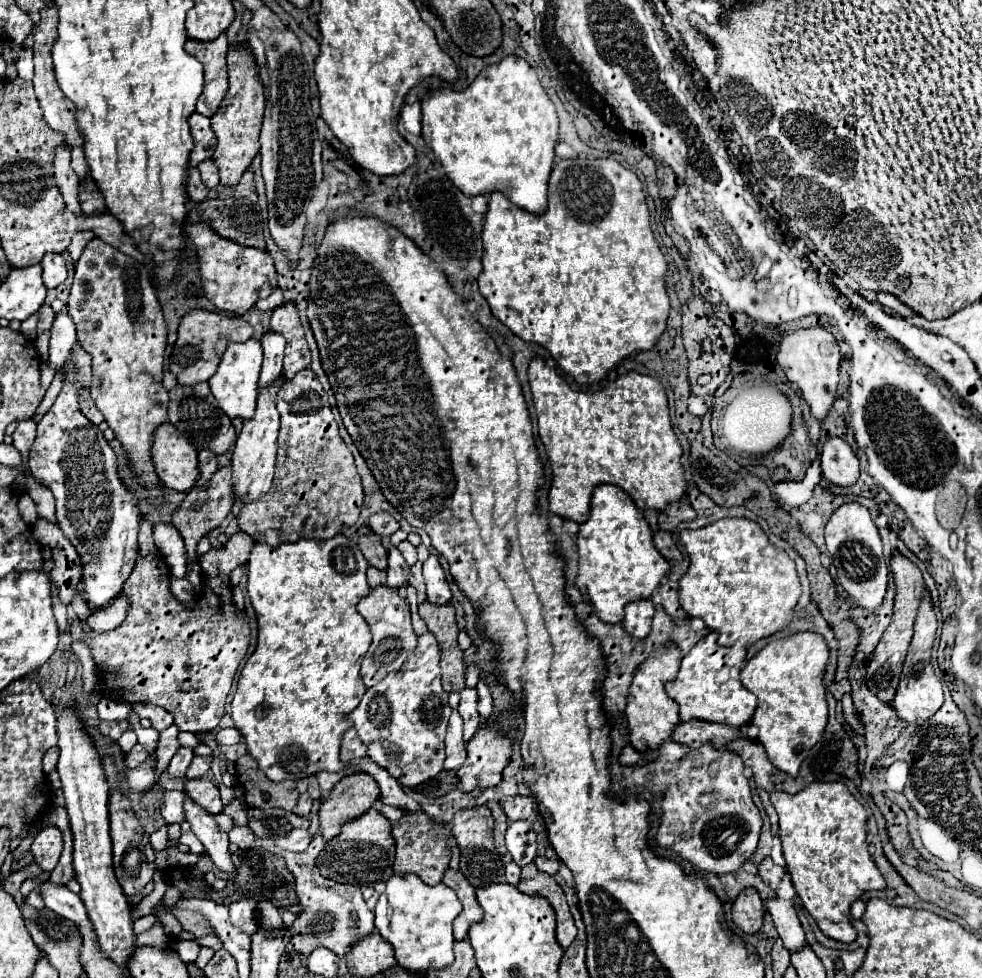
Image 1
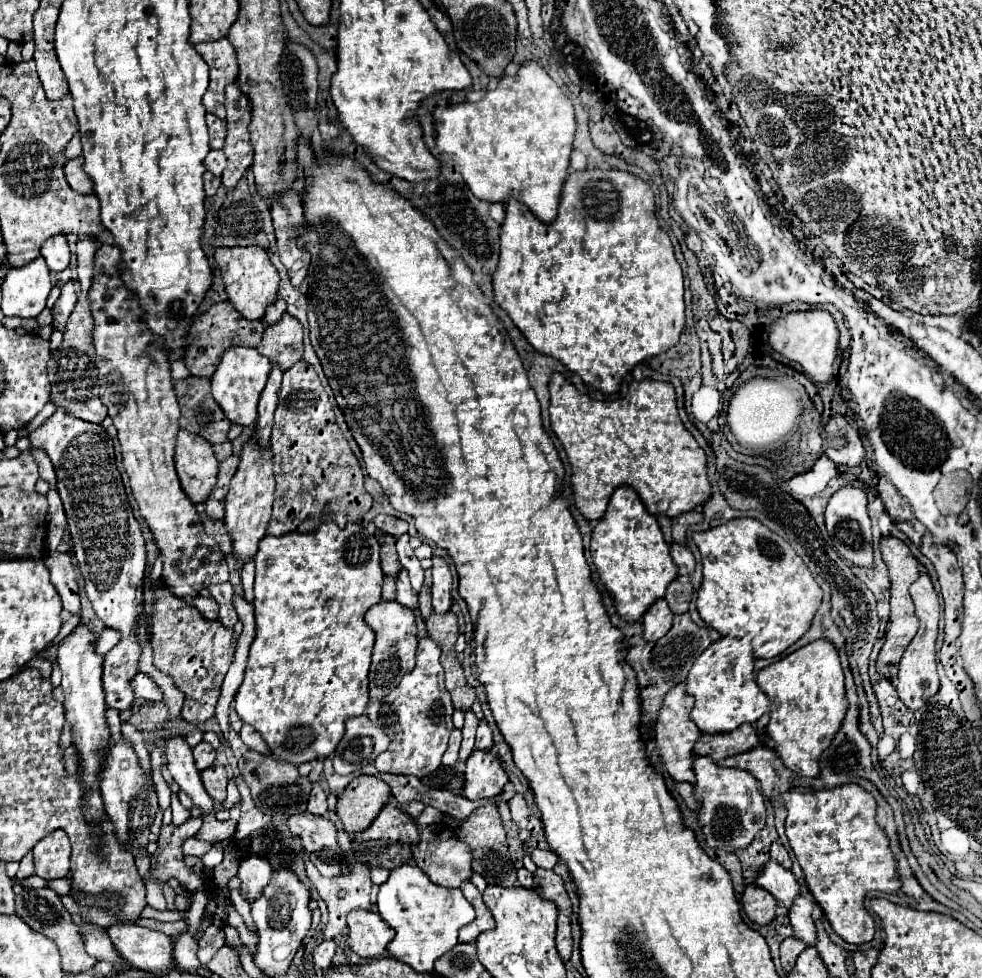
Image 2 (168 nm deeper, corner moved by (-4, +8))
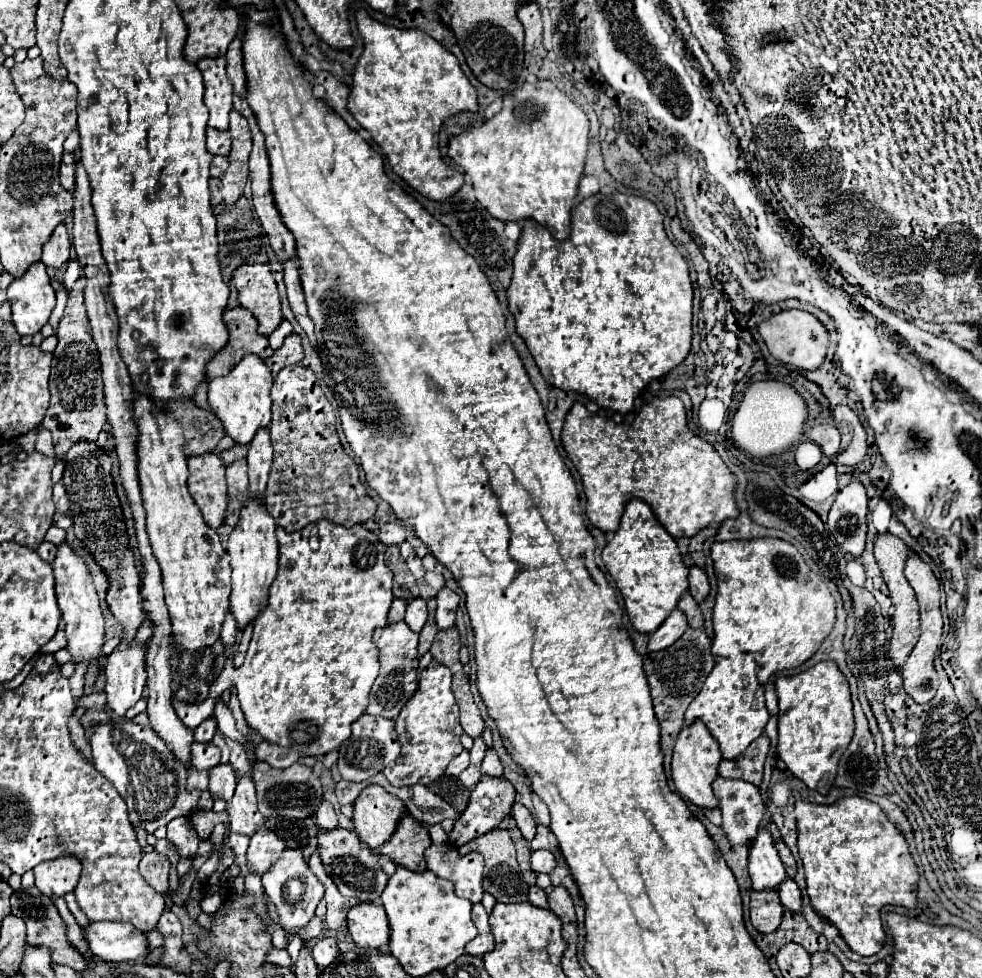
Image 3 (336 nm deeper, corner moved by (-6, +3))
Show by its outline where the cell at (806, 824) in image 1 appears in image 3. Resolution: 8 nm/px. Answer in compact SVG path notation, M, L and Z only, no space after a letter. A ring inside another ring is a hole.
M844 797L834 805L800 803L794 813L798 821L798 851L814 911L838 927L854 953L876 955L886 941L880 909L884 905L916 909L918 903L916 883L920 875L906 839L876 803L862 797Z

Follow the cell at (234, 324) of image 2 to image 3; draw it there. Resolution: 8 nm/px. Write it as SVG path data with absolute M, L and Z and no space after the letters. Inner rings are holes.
M228 309L226 315L226 325L230 331L230 343L208 363L208 379L218 377L218 375L228 375L244 355L258 355L260 359L268 359L274 351L268 345L268 337L260 335L258 321L256 317L244 309Z

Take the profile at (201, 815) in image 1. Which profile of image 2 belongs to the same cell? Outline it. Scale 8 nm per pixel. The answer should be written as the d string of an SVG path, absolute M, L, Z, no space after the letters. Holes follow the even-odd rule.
M166 734L164 740L166 740L166 762L168 762L166 766L172 778L176 780L180 790L184 790L192 798L192 804L202 810L202 816L212 814L216 804L212 802L212 798L206 794L202 786L200 772L194 766L192 750L186 746L184 736Z

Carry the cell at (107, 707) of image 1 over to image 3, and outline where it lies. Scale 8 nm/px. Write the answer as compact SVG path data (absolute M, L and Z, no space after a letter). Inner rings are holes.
M94 721L90 745L94 755L94 767L124 797L134 827L144 827L148 833L154 833L158 827L168 825L178 813L184 813L188 817L198 807L202 791L186 789L188 767L174 757L174 753L154 733L150 725L138 725L130 721Z

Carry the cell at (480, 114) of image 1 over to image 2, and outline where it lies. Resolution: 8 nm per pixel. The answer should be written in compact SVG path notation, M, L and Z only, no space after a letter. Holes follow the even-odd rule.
M522 62L514 76L504 74L494 90L488 90L480 102L460 102L438 106L434 110L436 148L460 166L460 174L472 194L486 202L506 202L508 196L524 202L536 218L550 222L556 218L560 190L568 176L568 160L572 152L576 120L572 102L564 96L558 84L536 62Z

